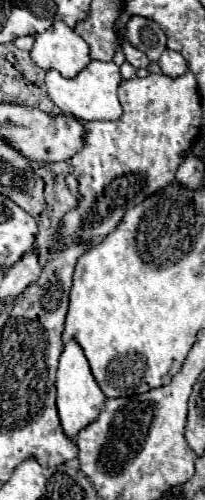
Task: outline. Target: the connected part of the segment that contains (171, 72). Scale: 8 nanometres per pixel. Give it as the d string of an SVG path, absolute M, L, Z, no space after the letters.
M165 50L159 58L159 66L161 66L161 72L165 76L171 76L171 78L177 78L181 74L187 72L187 62L185 58L179 54L179 52L173 52L173 50Z

